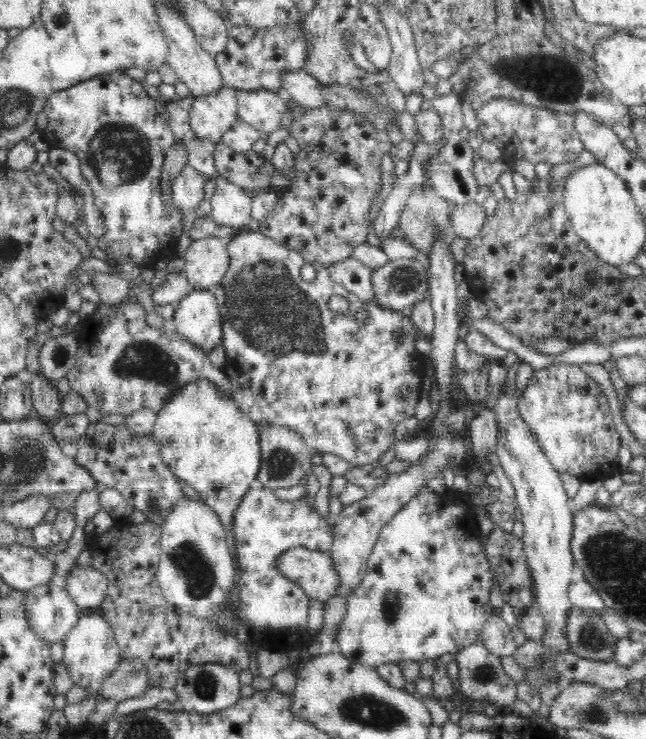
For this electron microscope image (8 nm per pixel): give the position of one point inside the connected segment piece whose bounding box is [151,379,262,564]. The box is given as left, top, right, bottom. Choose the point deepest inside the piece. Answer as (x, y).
(204, 438)

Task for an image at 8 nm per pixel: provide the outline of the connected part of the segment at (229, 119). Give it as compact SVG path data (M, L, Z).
M222 86L215 93L195 97L189 110L194 136L214 143L220 142L223 134L240 120L237 93L235 88Z

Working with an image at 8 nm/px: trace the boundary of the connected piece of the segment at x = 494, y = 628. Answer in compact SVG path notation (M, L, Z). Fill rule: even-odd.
M499 613L494 614L486 620L481 630L479 639L486 645L492 654L498 656L513 656L518 648L514 643L510 627L502 619Z

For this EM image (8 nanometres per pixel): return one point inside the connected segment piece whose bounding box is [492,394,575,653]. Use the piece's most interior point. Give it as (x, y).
(547, 518)

